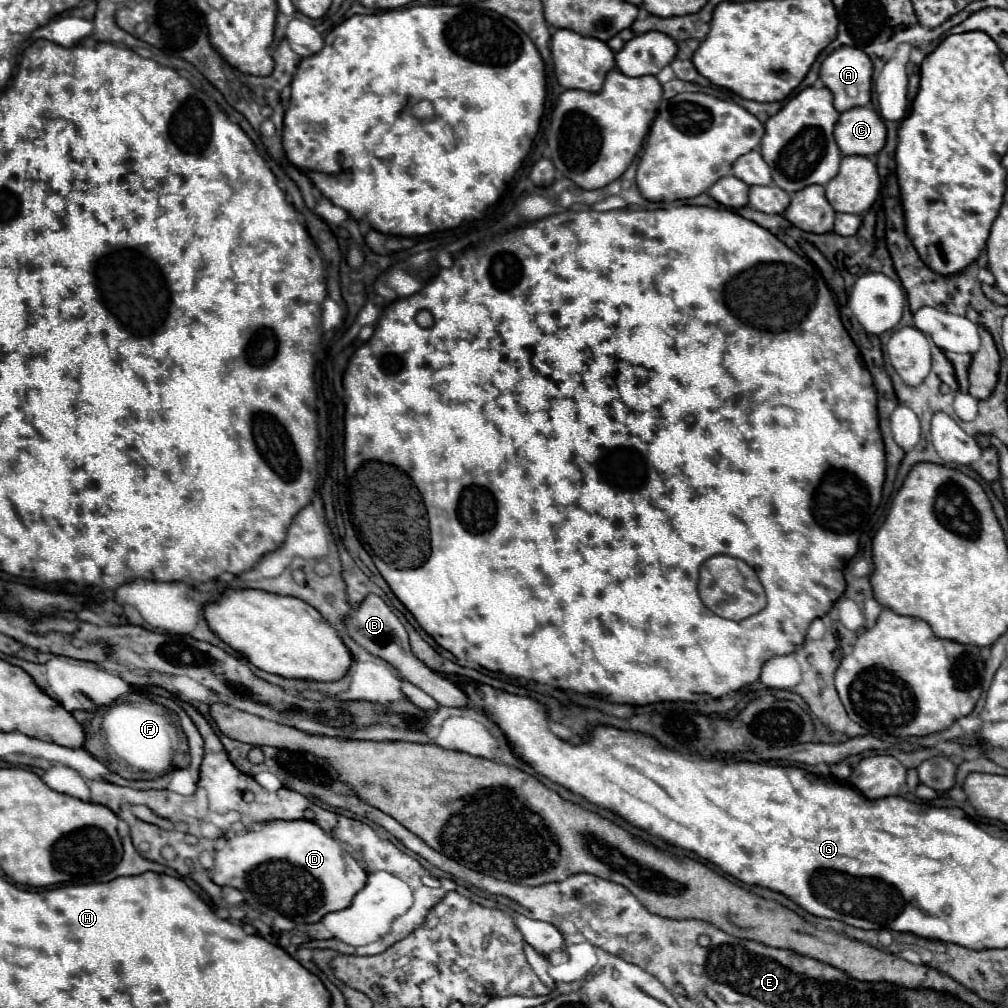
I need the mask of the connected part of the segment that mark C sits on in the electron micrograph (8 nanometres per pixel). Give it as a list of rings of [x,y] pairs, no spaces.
[[[867,106],[847,110],[835,126],[835,142],[843,156],[875,156],[885,146],[885,124]]]

